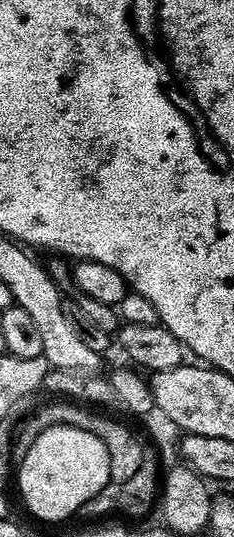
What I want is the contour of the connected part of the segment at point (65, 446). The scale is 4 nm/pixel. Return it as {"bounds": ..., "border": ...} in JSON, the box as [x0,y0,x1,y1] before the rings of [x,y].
{"bounds":[16,425,111,521],"border":[[[69,425],[47,427],[31,444],[21,463],[16,466],[17,489],[25,500],[25,505],[41,521],[65,521],[77,517],[87,499],[95,499],[103,487],[107,487],[111,475],[111,459],[103,451],[99,436],[91,431],[80,430]]]}

